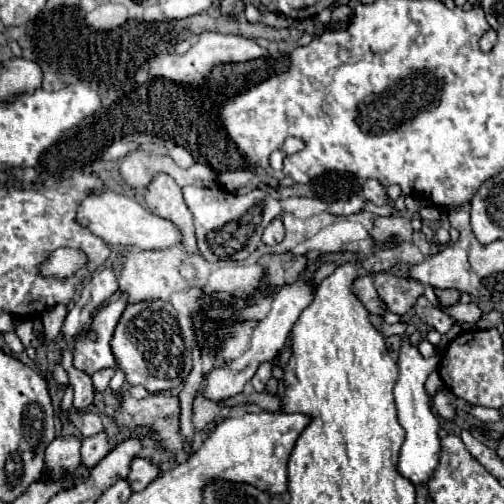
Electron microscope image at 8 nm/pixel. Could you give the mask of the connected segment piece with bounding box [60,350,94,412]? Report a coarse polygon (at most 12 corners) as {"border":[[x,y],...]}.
{"border":[[62,350],[60,364],[74,388],[74,408],[88,410],[94,400],[92,380],[72,366],[72,352]]}

